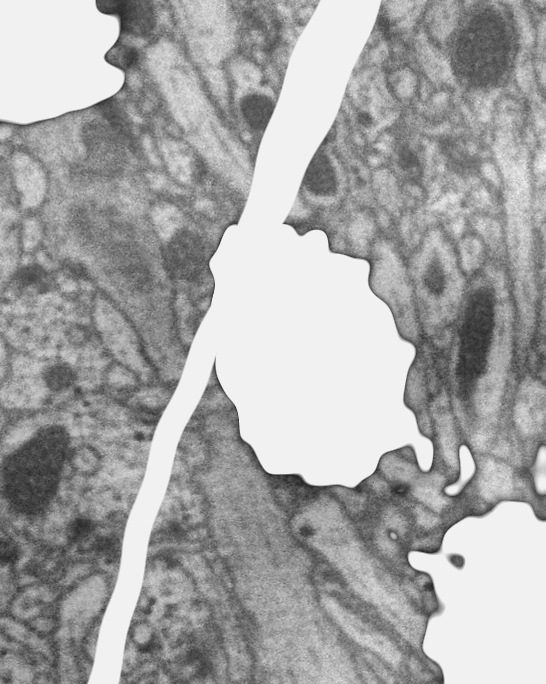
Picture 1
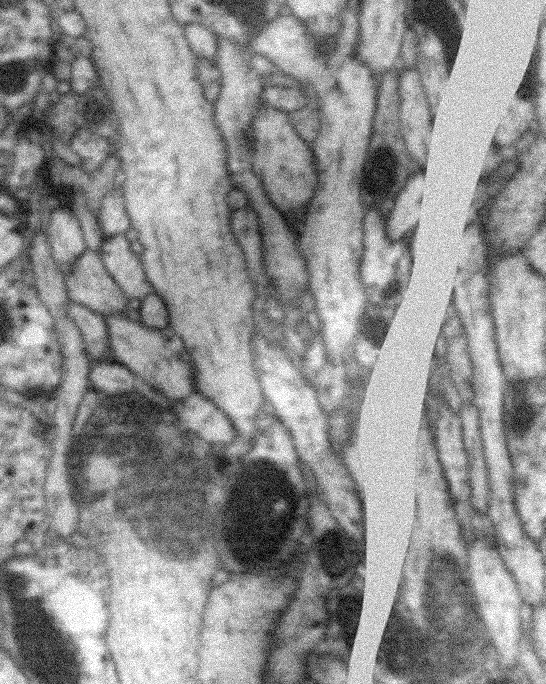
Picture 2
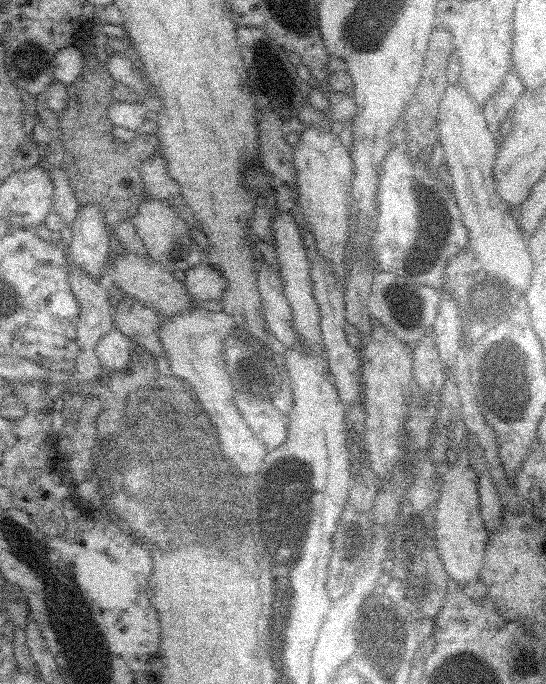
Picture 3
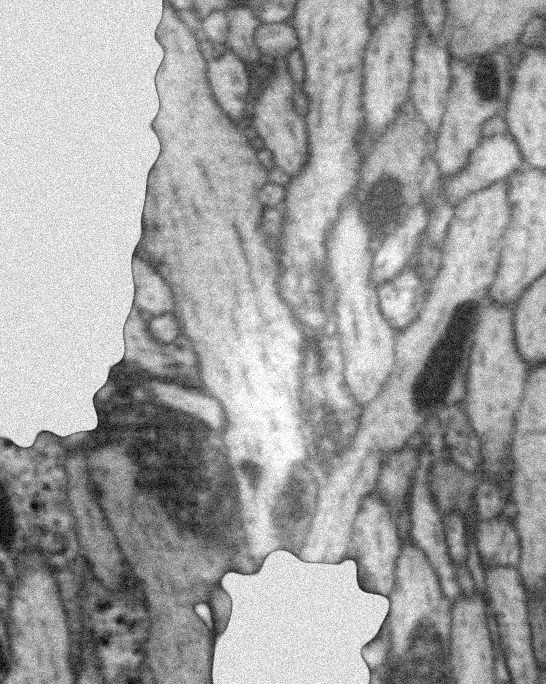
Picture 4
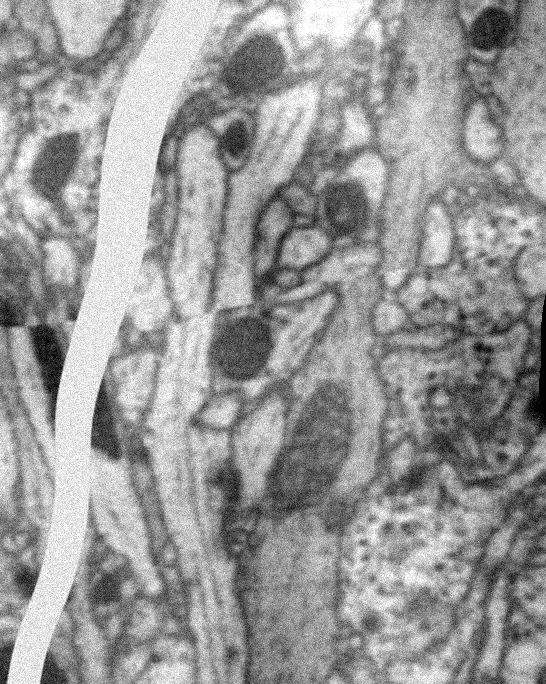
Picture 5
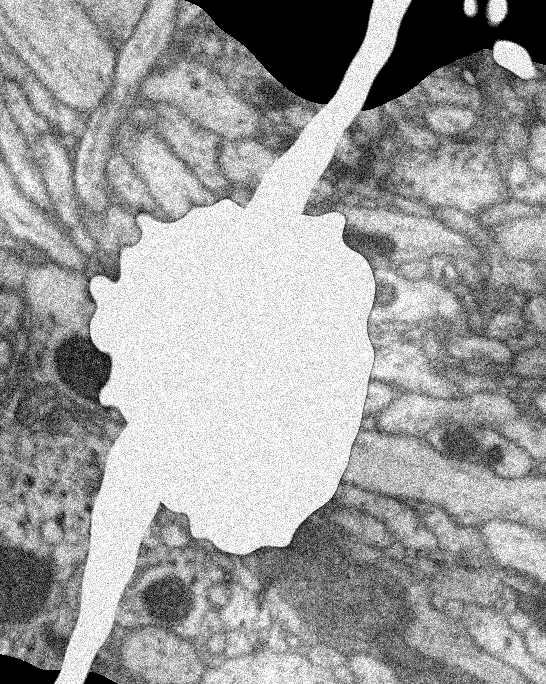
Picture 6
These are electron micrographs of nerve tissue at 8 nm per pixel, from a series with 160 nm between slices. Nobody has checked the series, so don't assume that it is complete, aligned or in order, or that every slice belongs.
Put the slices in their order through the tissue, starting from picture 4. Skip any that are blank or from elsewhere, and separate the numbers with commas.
4, 2, 3, 5, 1, 6

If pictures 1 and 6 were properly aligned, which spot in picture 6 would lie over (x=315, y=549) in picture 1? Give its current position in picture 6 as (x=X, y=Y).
(x=22, y=331)

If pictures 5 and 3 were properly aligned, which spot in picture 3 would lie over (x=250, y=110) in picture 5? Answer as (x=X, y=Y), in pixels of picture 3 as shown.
(x=278, y=139)

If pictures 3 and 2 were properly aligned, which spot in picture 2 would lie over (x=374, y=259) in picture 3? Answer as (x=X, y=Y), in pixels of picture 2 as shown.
(x=351, y=275)

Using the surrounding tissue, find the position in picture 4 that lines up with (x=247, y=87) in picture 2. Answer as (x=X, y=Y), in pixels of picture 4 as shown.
(x=269, y=91)

